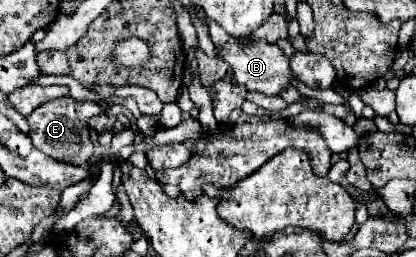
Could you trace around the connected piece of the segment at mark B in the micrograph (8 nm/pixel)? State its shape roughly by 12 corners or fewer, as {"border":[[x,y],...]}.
{"border":[[223,44],[221,60],[249,92],[293,86],[289,58],[275,44]]}

